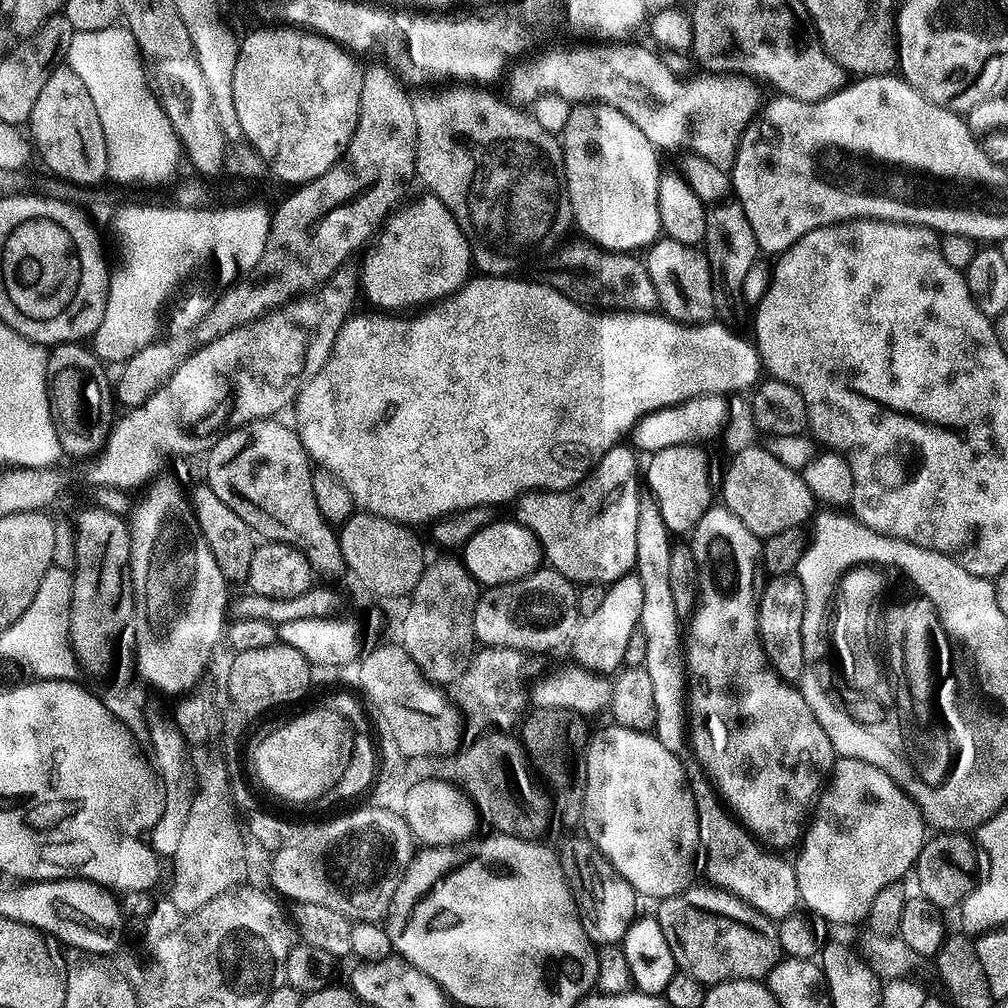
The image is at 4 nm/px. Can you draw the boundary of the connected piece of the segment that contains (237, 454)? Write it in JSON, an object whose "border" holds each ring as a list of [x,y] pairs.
{"border":[[[276,418],[252,420],[216,437],[216,445],[206,453],[207,486],[252,528],[253,533],[272,528],[271,539],[275,543],[297,548],[308,560],[313,573],[345,575],[337,529],[325,520],[314,498],[313,463],[300,437],[289,425],[287,428],[278,421]]]}

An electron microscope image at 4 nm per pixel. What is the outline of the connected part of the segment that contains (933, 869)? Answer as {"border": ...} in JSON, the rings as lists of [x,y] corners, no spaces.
{"border":[[[941,831],[936,837],[927,839],[924,849],[916,859],[914,877],[919,895],[926,897],[941,910],[959,909],[966,897],[984,881],[988,874],[986,854],[971,835],[963,832]]]}

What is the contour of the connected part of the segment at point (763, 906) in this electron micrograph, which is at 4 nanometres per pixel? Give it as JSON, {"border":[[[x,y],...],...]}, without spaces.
{"border":[[[701,795],[696,802],[696,810],[700,814],[698,830],[702,864],[704,860],[704,876],[708,879],[705,881],[713,888],[734,894],[742,902],[774,921],[785,920],[802,904],[795,863],[791,859],[783,860],[779,851],[765,847],[719,799],[717,800],[712,796]]]}

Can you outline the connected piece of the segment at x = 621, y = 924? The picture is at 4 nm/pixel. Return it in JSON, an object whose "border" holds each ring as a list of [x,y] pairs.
{"border":[[[577,834],[573,840],[566,841],[558,848],[558,855],[568,884],[572,887],[576,906],[580,910],[582,930],[586,930],[593,945],[620,944],[626,930],[638,915],[636,889],[630,886],[630,882],[626,882],[626,878],[622,878],[622,874],[618,874],[618,870],[614,870],[608,857],[600,853],[583,834]]]}

